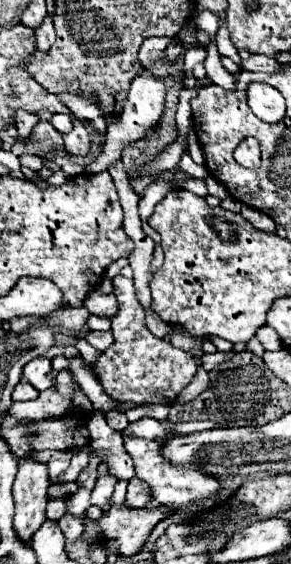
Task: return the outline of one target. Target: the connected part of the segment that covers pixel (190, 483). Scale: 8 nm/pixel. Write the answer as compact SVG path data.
M125 435L125 443L129 443L129 455L135 461L137 475L151 485L151 491L155 493L155 501L159 505L189 505L193 501L201 501L207 497L213 497L221 491L221 485L217 479L201 473L199 469L187 469L183 465L175 465L169 459L161 455L161 447L153 439L141 439L133 435Z

